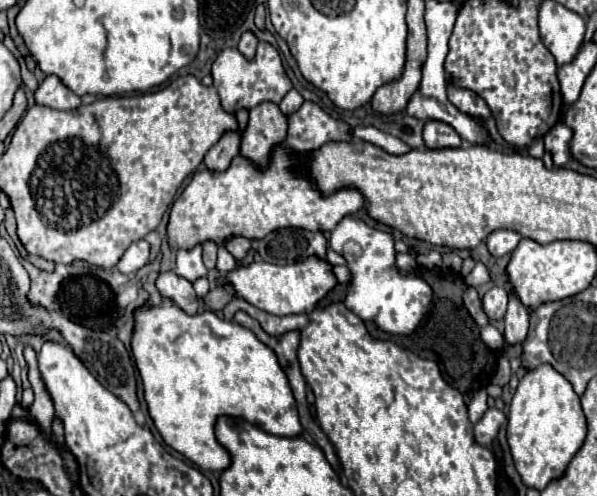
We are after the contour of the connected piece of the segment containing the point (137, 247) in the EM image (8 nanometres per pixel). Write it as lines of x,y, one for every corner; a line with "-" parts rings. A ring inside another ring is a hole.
144,239
134,241
126,249
126,253
122,255
122,259
118,263
118,271
120,273
134,273
148,263
148,257
150,257
150,245

